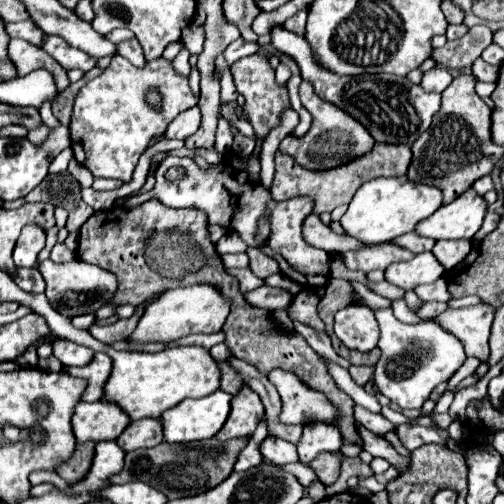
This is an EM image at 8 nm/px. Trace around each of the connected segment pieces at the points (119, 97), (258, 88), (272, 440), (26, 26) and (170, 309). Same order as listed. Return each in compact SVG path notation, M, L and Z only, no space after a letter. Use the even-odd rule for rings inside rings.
M114 56L110 66L92 82L88 82L76 96L70 120L70 140L74 158L96 178L114 178L130 182L138 158L156 134L164 134L168 124L184 110L198 104L188 78L176 74L172 62L158 58L144 68L128 64L122 56ZM158 90L162 104L152 108L146 102L146 92Z
M252 54L252 56L246 56L246 58L236 60L236 64L232 64L232 78L234 78L234 84L236 84L238 94L242 94L242 96L246 98L244 110L246 110L246 114L248 114L248 118L250 118L250 124L252 124L252 128L254 128L254 134L256 134L254 154L260 158L264 138L268 136L268 132L270 132L272 128L276 128L276 126L280 124L282 112L284 112L286 108L290 108L288 90L286 90L286 86L276 84L274 68L270 66L268 56L262 56L262 54Z
M266 436L266 440L260 446L262 456L278 466L290 464L290 462L298 462L298 452L296 452L296 444L290 444L282 438L276 436Z
M24 20L24 22L14 22L14 24L6 24L6 34L10 38L22 38L28 40L32 46L40 48L40 44L44 42L44 32L40 32L40 28L36 28L36 24L32 20Z
M196 284L188 288L166 290L160 298L156 298L144 312L138 322L138 328L128 338L130 342L144 344L144 342L172 342L188 334L212 334L220 332L226 316L230 312L230 300L220 294L210 284Z

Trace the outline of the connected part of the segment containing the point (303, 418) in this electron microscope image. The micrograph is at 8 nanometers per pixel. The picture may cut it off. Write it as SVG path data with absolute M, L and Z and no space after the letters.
M276 368L268 374L268 380L276 386L282 398L282 422L304 426L312 422L334 424L338 420L338 408L334 408L324 394L308 388L294 372Z

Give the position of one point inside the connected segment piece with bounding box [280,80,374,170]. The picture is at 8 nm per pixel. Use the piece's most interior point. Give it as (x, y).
(334, 138)

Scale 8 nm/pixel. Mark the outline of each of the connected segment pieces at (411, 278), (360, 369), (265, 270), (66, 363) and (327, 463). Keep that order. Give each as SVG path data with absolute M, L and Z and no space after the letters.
M432 252L416 254L408 262L396 262L386 268L386 280L404 290L414 290L418 284L436 282L442 274L444 268Z
M350 366L348 372L350 372L350 376L358 385L364 386L372 378L374 368L372 366Z
M248 248L246 250L250 256L250 270L258 276L258 278L268 278L272 274L278 272L278 264L276 260L272 260L270 256L264 256L264 252L256 250L256 248Z
M56 340L54 342L54 356L62 362L64 368L72 368L72 366L86 366L92 362L94 358L94 350L74 344L70 340Z
M338 451L336 453L320 453L308 466L316 472L322 484L334 484L340 476L340 460L343 454Z

